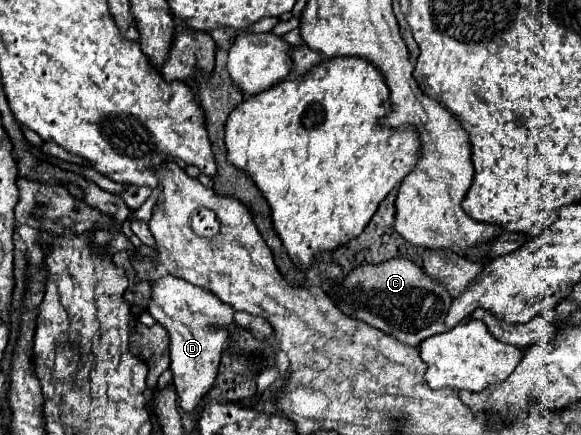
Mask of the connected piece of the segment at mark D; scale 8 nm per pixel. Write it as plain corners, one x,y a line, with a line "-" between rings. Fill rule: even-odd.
164,276
152,282
152,296
148,302
148,314
168,330
170,336
170,370
174,374
174,388
180,406
192,412
202,396
212,388
224,344
228,340
226,328
234,324
234,308
218,300
212,292
198,286
190,286
182,278

